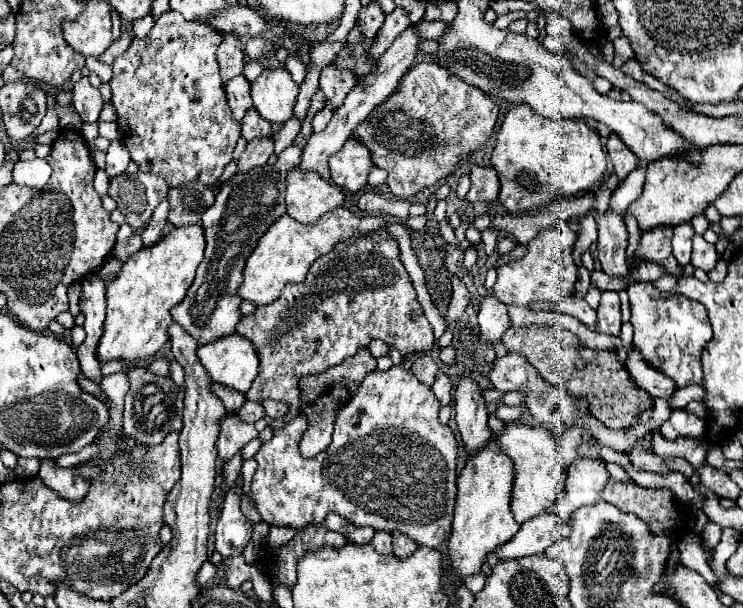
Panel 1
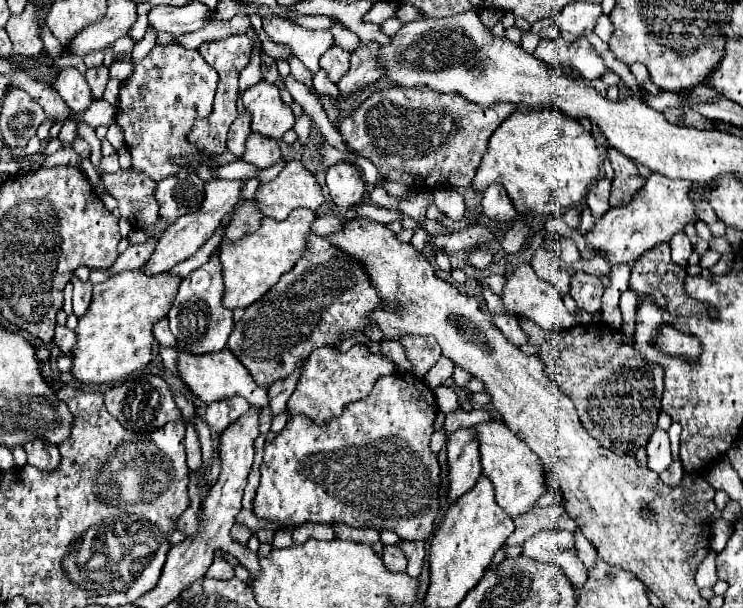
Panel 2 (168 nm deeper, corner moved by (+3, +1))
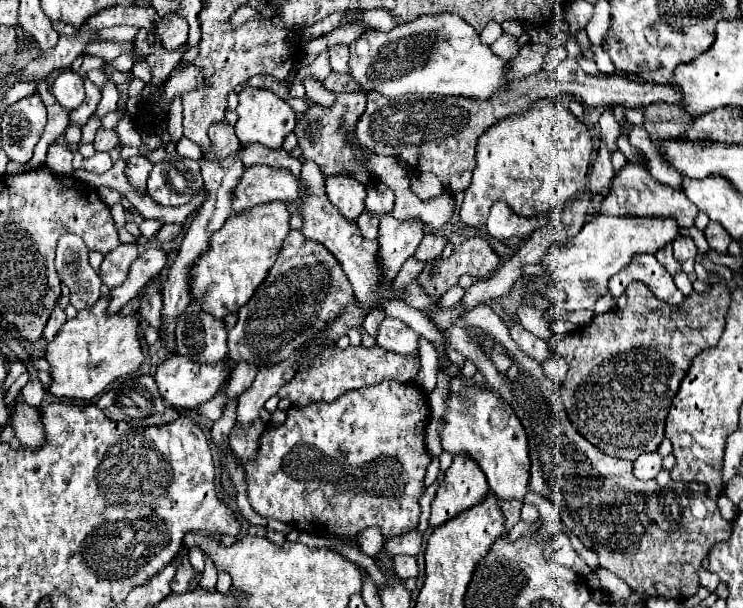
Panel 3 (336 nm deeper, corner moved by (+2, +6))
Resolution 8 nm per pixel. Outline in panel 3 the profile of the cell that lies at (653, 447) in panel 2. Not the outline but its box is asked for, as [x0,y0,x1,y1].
[634,452,662,480]

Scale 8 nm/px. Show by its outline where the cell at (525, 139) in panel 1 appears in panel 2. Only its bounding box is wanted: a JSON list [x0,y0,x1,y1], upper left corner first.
[471,107,601,215]

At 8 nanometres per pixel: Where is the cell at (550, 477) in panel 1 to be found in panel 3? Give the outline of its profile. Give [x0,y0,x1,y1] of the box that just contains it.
[440,386,528,500]

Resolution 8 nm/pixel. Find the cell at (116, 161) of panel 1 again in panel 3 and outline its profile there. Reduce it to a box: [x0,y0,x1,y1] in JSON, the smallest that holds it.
[82,152,112,174]

